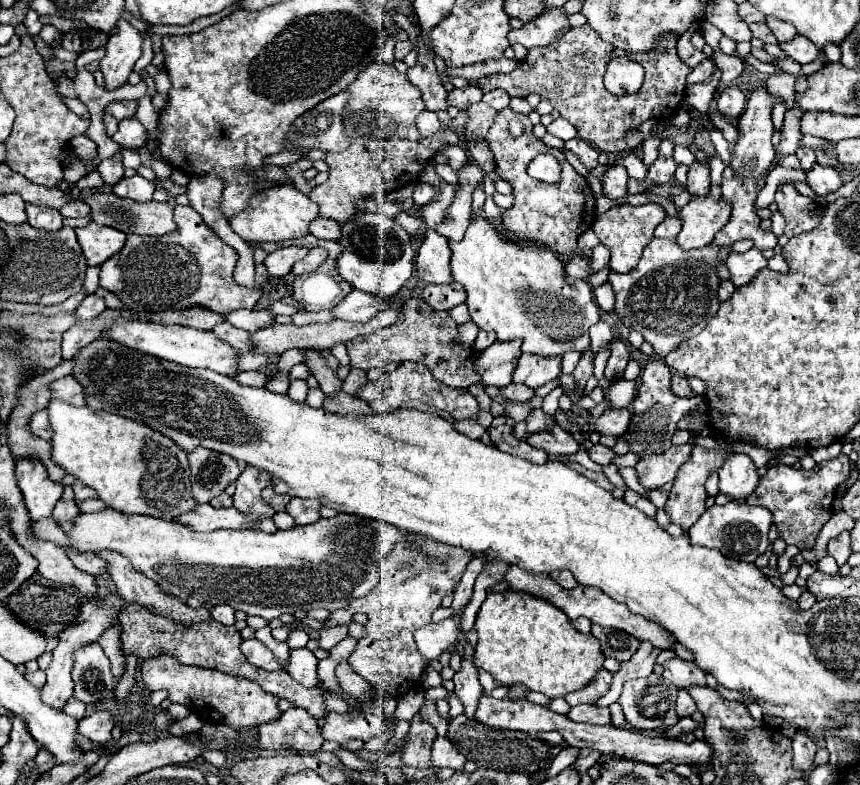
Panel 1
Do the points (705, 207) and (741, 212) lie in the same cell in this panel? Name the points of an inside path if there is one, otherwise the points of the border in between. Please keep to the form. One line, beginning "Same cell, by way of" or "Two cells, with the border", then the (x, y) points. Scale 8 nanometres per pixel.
Two cells, with the border (711, 245), (714, 236), (726, 226), (730, 219), (732, 205), (723, 198)

